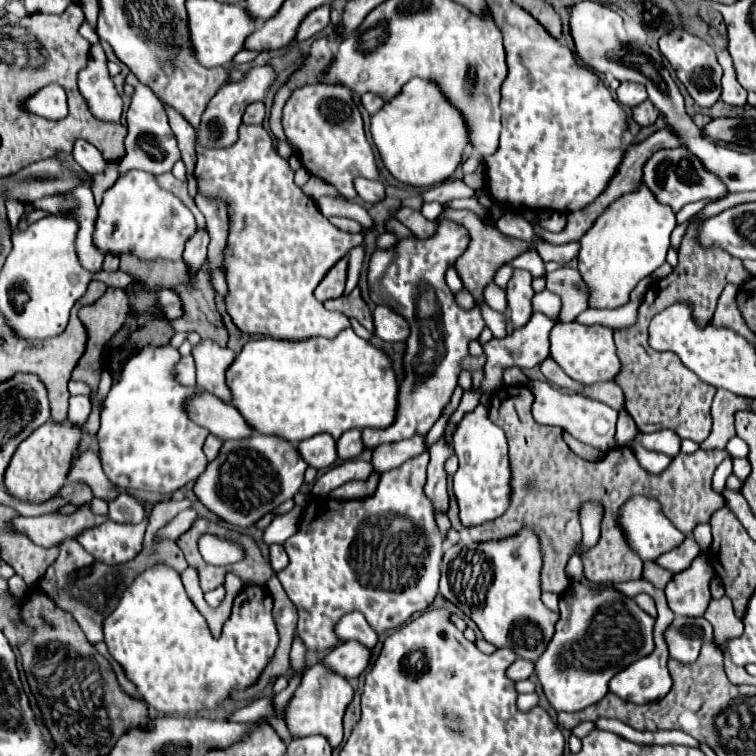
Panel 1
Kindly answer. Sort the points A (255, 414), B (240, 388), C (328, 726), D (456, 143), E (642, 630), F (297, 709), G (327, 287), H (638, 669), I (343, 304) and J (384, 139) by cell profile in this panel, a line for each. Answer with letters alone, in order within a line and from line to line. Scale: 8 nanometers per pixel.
A B
C F
D J
E
G
H
I

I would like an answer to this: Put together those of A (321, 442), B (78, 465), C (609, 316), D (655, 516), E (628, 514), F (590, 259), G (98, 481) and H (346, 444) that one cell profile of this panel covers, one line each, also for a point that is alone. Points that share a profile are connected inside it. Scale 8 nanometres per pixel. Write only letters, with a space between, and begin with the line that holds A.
A
B G
C
D E
F
H

